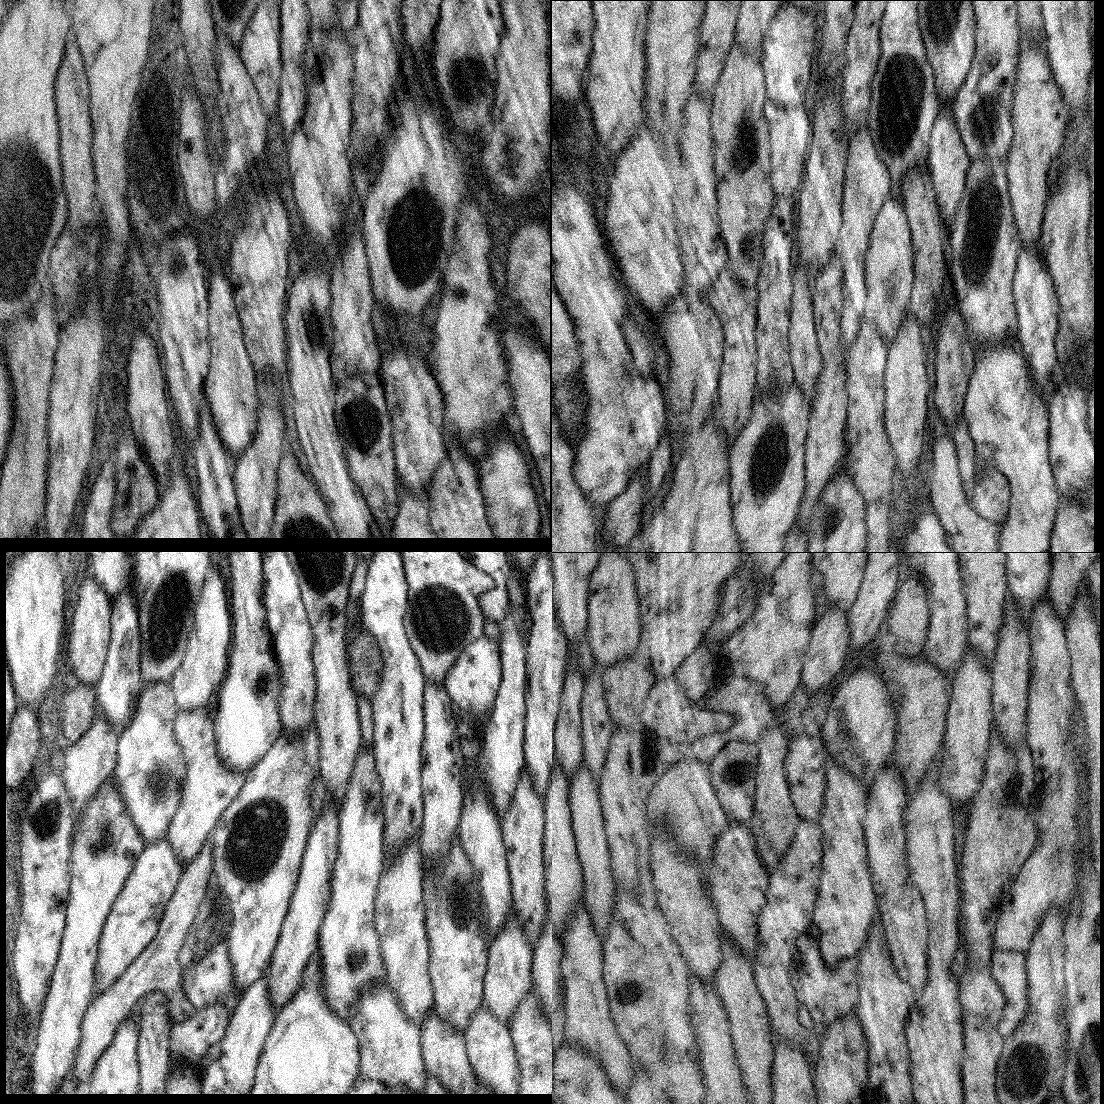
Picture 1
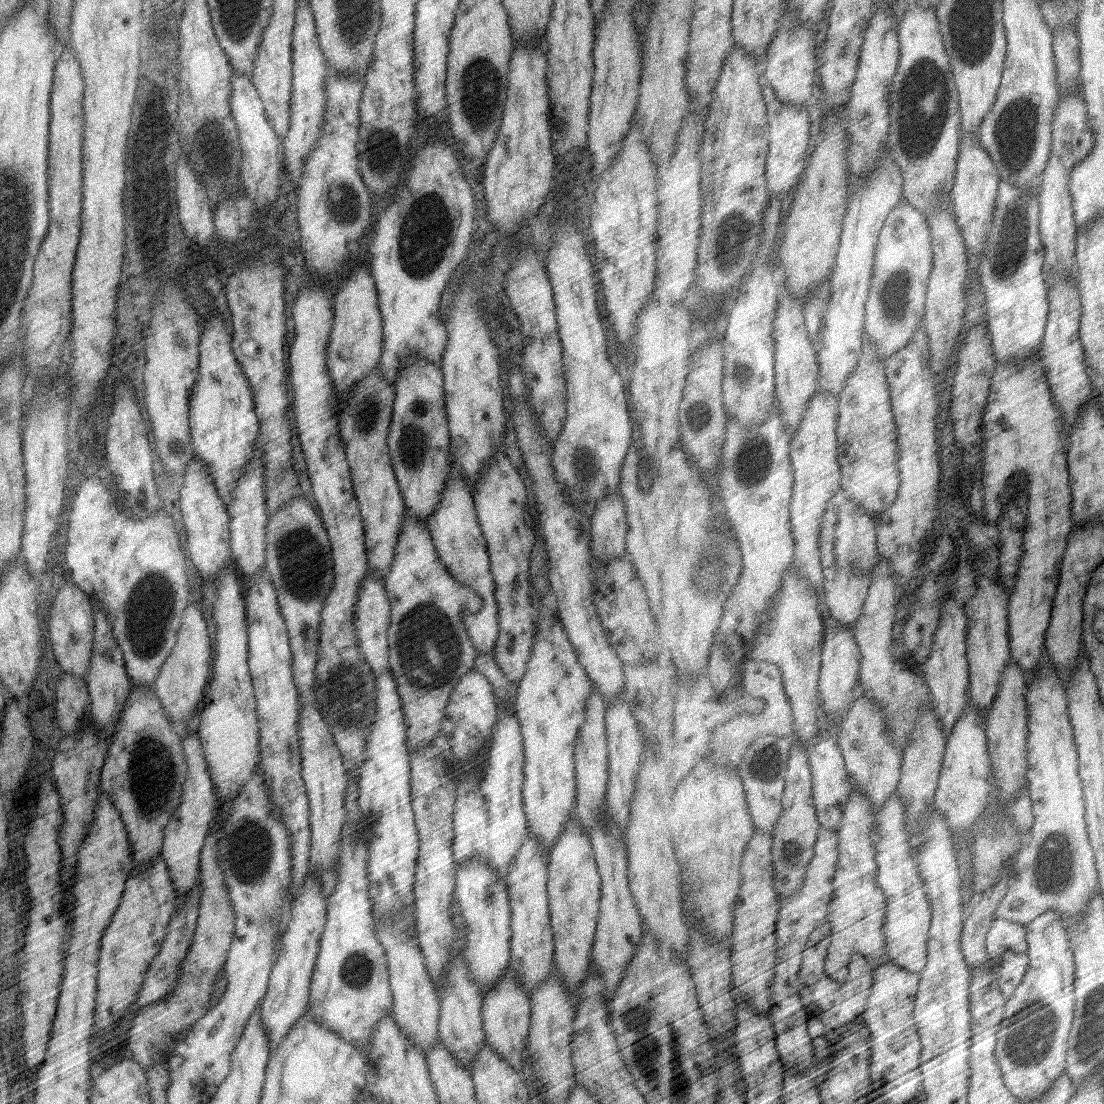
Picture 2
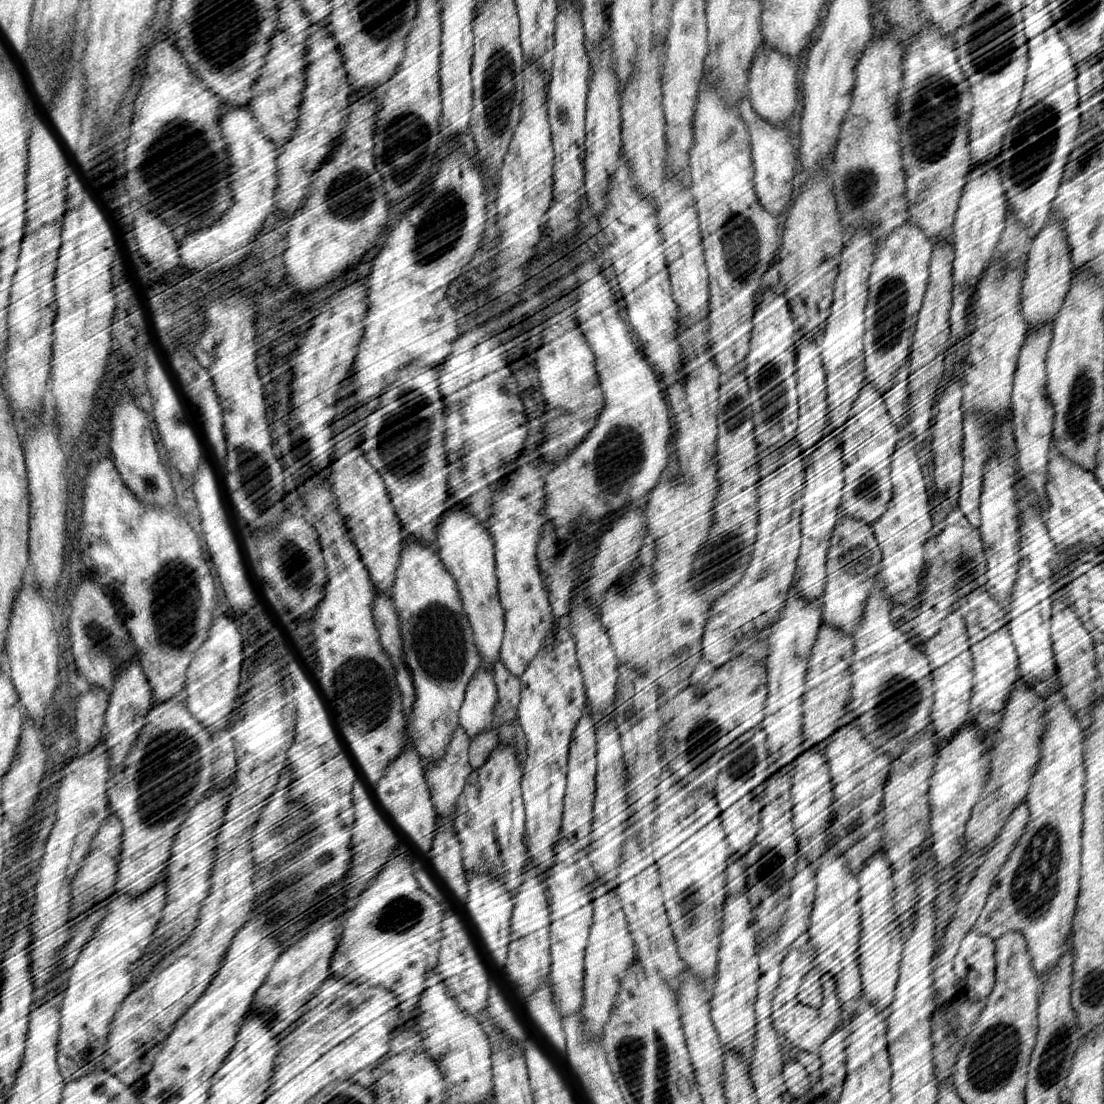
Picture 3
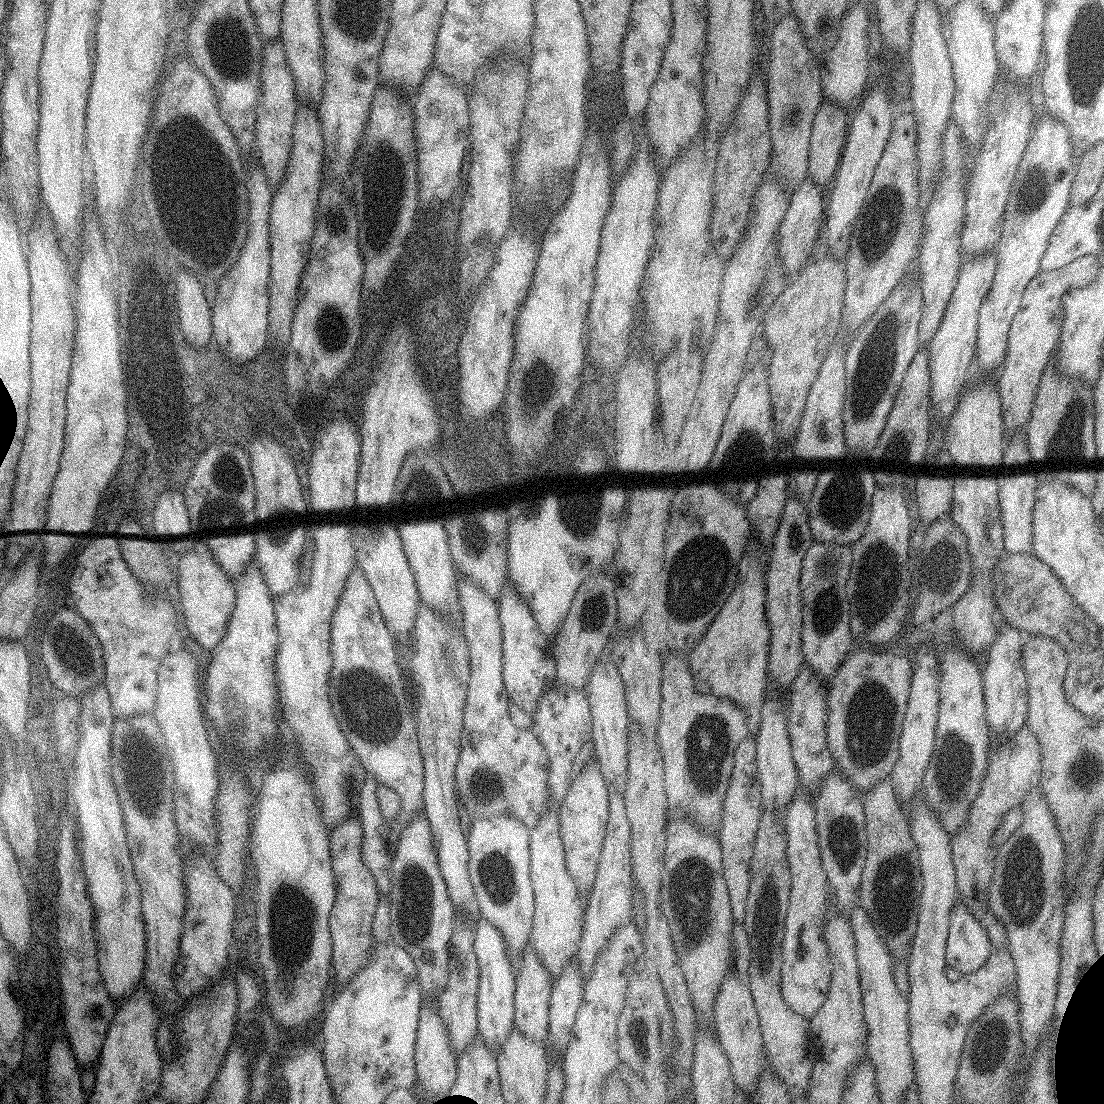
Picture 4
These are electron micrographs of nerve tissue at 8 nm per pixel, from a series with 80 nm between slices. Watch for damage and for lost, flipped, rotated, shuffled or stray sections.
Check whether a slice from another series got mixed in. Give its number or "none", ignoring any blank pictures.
none

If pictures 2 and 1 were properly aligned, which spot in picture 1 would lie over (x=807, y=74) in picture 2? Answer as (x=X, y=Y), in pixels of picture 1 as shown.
(x=801, y=88)

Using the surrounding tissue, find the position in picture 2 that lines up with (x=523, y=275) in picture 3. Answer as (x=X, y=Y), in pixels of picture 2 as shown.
(x=507, y=286)

